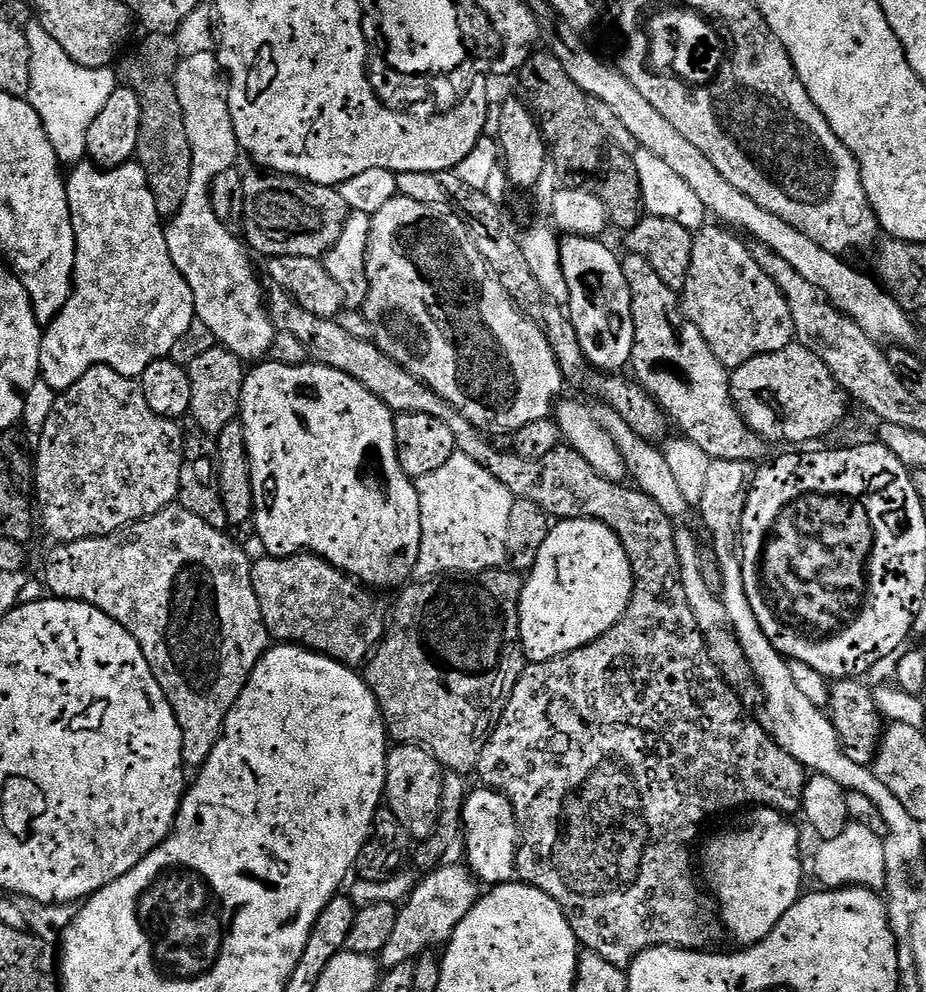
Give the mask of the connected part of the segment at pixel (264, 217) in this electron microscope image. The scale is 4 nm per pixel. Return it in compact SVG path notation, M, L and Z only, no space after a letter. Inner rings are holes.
M267 170L243 173L242 202L244 222L242 236L253 253L261 252L264 258L274 256L297 256L298 258L322 258L338 242L342 226L346 226L349 209L346 198L336 188L327 188L297 176L281 176Z

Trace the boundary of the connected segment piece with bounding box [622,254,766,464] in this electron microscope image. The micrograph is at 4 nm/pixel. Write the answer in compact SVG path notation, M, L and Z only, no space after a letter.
M631 254L623 257L626 286L630 286L634 314L634 350L630 361L636 383L659 402L673 425L680 427L679 435L694 446L706 450L714 460L726 462L760 462L765 459L766 441L738 414L732 403L732 382L729 369L710 350L706 338L684 316L677 289L666 286L654 266L646 258Z

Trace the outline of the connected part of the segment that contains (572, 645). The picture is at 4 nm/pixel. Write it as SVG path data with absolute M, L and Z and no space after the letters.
M561 520L551 525L536 564L527 573L520 599L520 641L531 663L546 662L586 647L606 634L622 618L632 600L632 567L626 550L610 530L597 520Z

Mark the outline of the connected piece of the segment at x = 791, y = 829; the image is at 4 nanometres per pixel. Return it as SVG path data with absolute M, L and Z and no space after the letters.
M757 807L747 814L748 821L741 828L718 833L704 848L704 880L708 883L707 891L714 897L723 927L732 931L733 938L740 946L751 946L765 940L770 930L778 926L782 914L786 914L786 910L790 910L790 906L794 906L794 902L800 899L800 887L804 884L800 832L791 824L793 821L773 808Z

